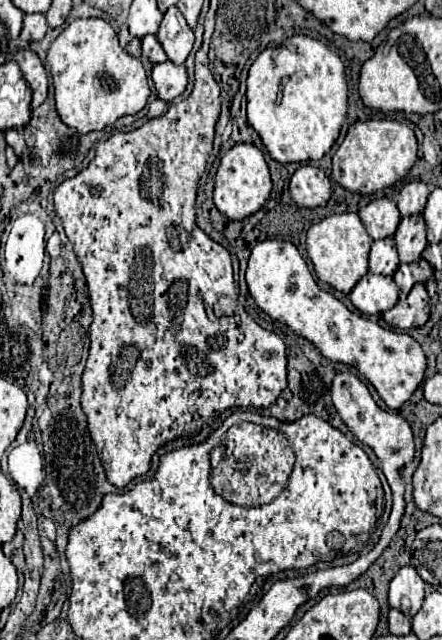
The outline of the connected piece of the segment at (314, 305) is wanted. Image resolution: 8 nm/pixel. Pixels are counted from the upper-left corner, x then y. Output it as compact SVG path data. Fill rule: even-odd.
M266 239L252 249L246 269L246 283L256 305L272 319L286 323L292 331L316 345L330 361L346 363L364 375L390 409L406 403L424 379L426 355L408 333L382 329L378 323L354 315L348 307L314 281L300 251L288 241Z

